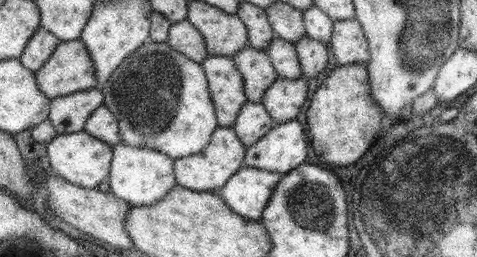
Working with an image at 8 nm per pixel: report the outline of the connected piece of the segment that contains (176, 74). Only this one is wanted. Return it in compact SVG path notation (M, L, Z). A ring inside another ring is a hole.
M148 40L124 58L124 62L112 72L112 76L100 86L100 89L105 97L104 105L118 119L122 142L130 146L158 150L174 160L201 153L210 143L218 126L204 67L201 63L175 51L168 41L157 43Z

